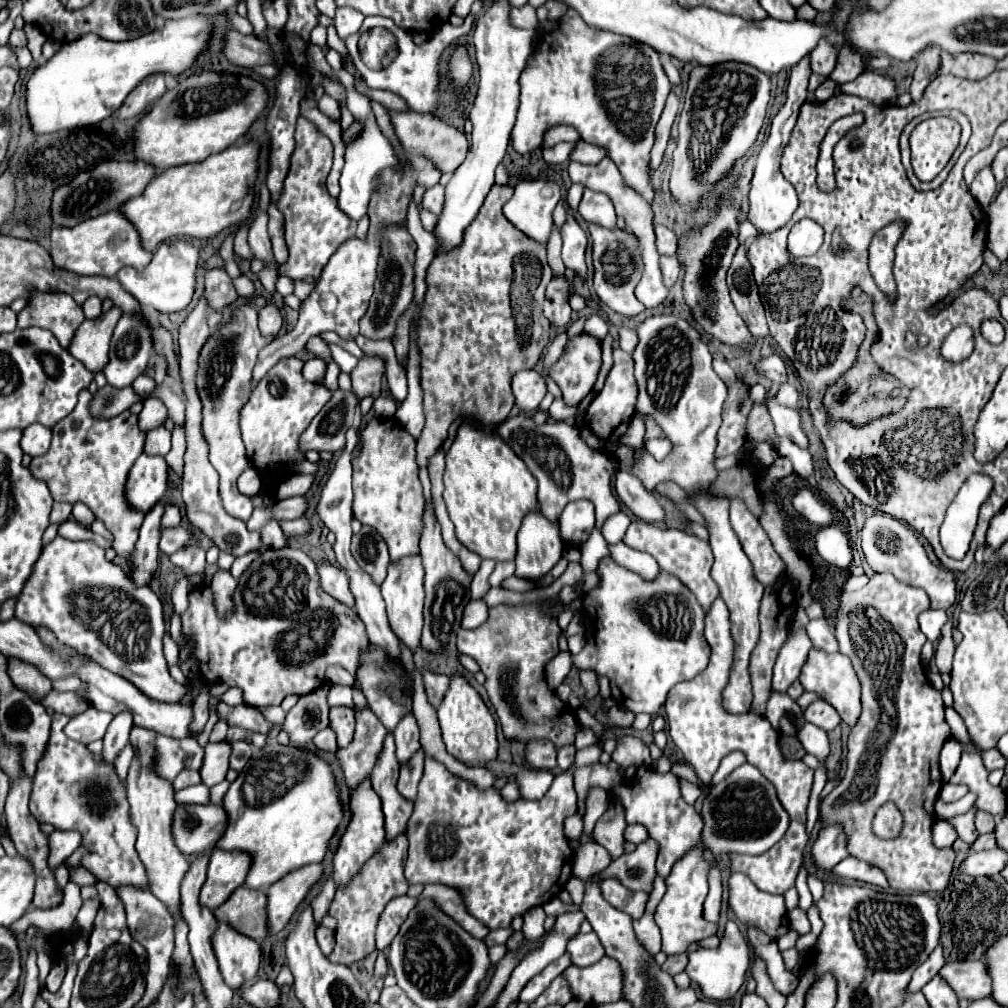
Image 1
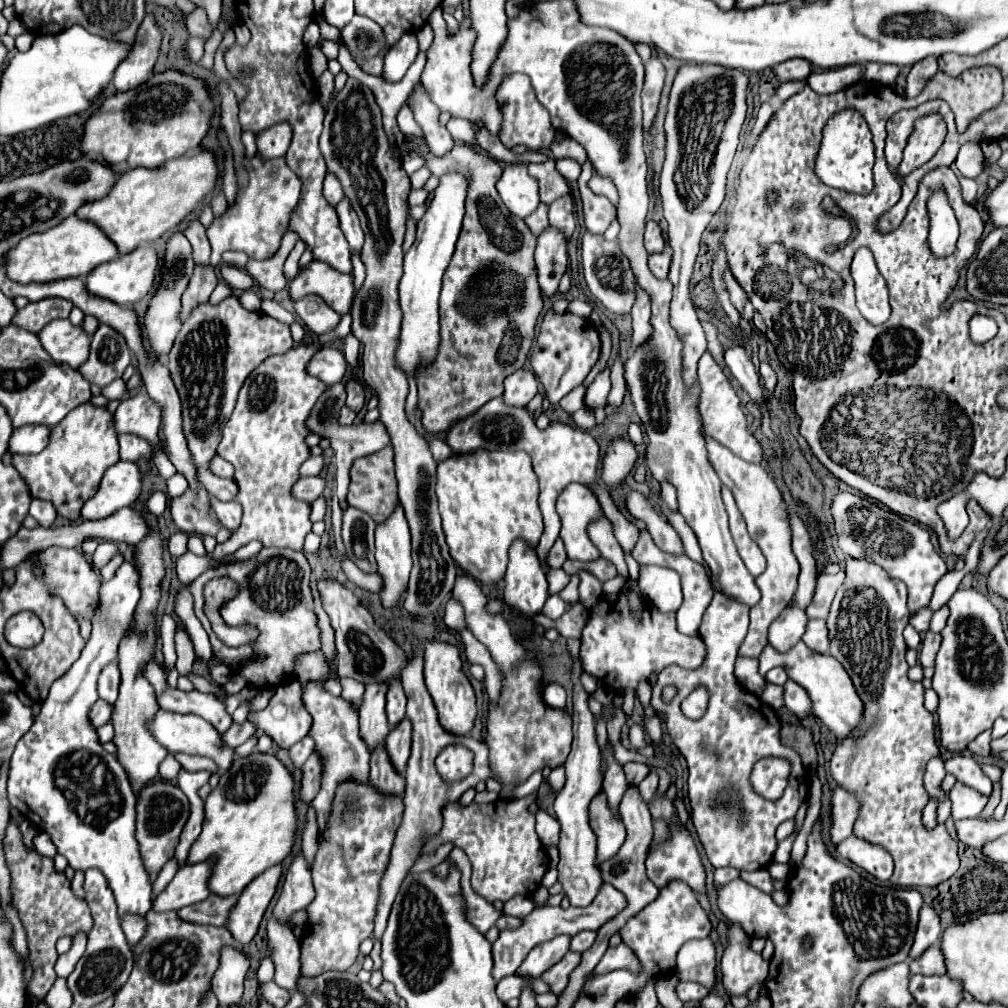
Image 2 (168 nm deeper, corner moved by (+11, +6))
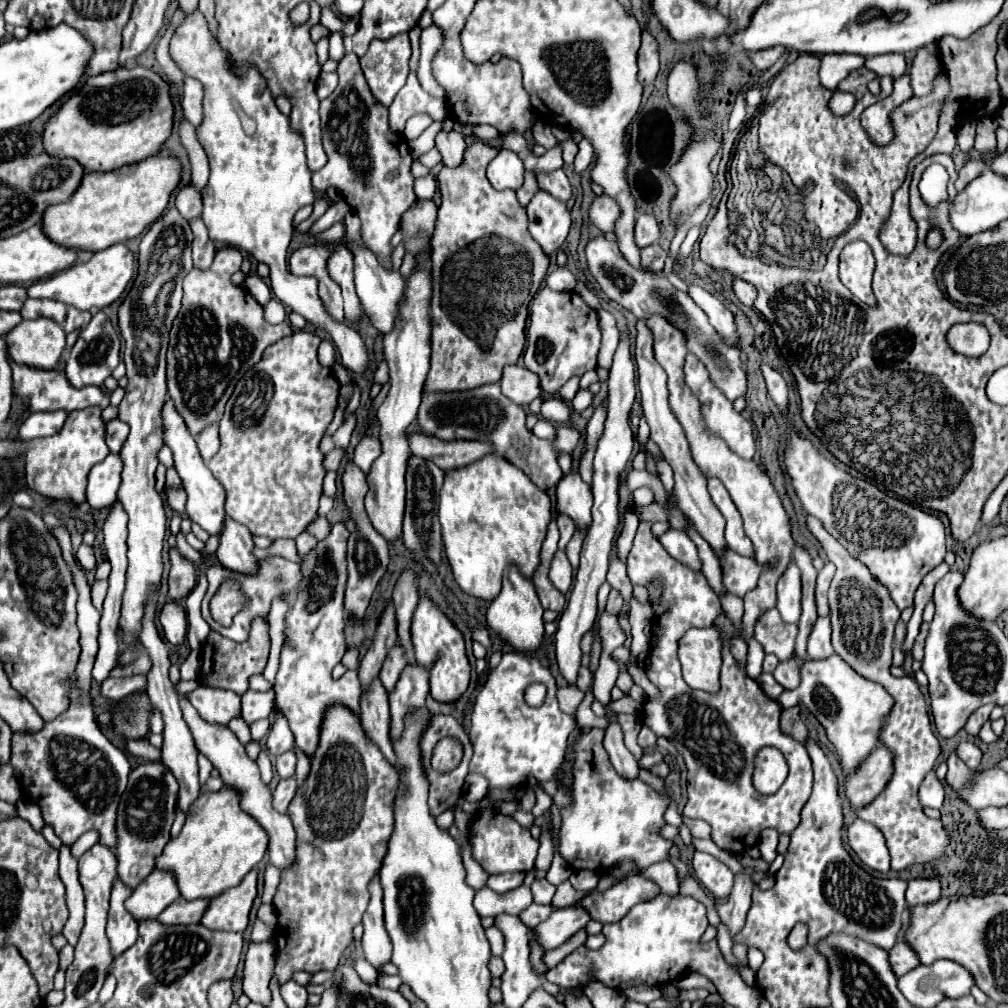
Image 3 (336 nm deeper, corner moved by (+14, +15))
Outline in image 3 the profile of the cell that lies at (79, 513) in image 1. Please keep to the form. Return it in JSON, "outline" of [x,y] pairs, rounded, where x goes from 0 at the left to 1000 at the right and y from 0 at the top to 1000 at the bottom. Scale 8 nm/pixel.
{"outline":[[[109,450],[89,466],[85,494],[91,506],[101,506],[113,500],[121,478],[123,458],[117,450]]]}

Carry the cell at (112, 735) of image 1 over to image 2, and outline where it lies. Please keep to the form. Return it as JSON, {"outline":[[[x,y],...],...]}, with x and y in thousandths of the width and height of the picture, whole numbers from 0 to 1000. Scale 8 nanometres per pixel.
{"outline":[[[110,656],[110,660],[106,660],[98,670],[98,691],[112,699],[116,695],[116,686],[118,686],[118,662],[116,656]]]}

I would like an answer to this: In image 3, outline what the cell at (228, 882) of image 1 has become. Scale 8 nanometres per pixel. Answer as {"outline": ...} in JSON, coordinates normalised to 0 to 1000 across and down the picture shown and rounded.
{"outline":[[[153,863],[137,881],[133,881],[131,889],[125,893],[125,901],[137,913],[155,911],[177,891],[179,883],[175,869],[165,863]]]}

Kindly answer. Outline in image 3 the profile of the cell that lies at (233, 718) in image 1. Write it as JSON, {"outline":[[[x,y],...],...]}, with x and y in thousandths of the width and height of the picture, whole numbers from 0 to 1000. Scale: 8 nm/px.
{"outline":[[[272,696],[272,706],[274,706],[274,710],[272,710],[272,718],[268,722],[268,730],[266,730],[264,742],[266,742],[268,748],[276,750],[278,746],[284,746],[284,744],[292,742],[292,730],[290,730],[286,714],[282,712],[282,708],[274,700],[274,696]]]}

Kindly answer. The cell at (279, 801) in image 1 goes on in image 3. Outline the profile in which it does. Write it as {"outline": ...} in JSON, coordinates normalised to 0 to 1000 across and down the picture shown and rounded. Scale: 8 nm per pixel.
{"outline":[[[222,778],[216,786],[200,786],[196,790],[194,798],[190,798],[190,802],[185,810],[185,817],[183,817],[179,829],[165,837],[163,845],[155,853],[155,861],[173,865],[179,887],[183,891],[187,891],[187,893],[206,891],[208,893],[208,891],[214,891],[216,887],[220,887],[222,883],[236,879],[240,875],[240,871],[262,851],[264,841],[266,841],[266,825],[248,808],[244,808],[238,802],[238,786],[228,782],[226,778]]]}

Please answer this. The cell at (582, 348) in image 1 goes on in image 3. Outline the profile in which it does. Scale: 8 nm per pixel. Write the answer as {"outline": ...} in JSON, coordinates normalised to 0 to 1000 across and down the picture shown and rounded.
{"outline":[[[544,284],[532,290],[526,302],[520,361],[524,367],[534,371],[540,389],[552,391],[565,373],[577,373],[583,367],[589,367],[593,345],[595,327],[591,308],[581,304],[571,290],[550,290]]]}

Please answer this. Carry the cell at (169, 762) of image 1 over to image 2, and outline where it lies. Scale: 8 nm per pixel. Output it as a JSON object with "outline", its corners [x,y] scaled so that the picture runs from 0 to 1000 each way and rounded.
{"outline":[[[174,749],[174,753],[186,765],[199,765],[199,763],[203,763],[207,767],[215,765],[215,759],[209,753],[205,753],[205,751],[197,751],[197,749],[191,749],[191,751],[188,751],[188,749]]]}

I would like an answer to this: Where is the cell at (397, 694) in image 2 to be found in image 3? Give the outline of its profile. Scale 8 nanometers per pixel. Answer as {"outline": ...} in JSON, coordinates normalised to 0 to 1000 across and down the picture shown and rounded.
{"outline":[[[393,639],[387,645],[387,649],[385,649],[385,653],[383,653],[381,661],[379,661],[379,667],[377,667],[377,677],[379,677],[379,681],[383,683],[385,688],[393,683],[393,677],[397,675],[397,669],[399,669],[401,663],[403,663],[401,645],[397,643],[397,639]]]}

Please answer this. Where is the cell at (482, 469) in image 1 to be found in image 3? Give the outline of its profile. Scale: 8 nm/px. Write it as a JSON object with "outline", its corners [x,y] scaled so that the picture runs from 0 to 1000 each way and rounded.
{"outline":[[[484,450],[460,464],[440,468],[435,512],[450,575],[460,587],[490,595],[504,560],[514,560],[520,571],[528,573],[532,560],[536,560],[536,542],[548,514],[548,498],[518,466],[498,452]]]}

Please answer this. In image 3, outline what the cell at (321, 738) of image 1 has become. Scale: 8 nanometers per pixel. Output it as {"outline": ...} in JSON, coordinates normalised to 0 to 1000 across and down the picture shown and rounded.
{"outline":[[[286,744],[274,752],[274,766],[278,768],[278,772],[292,770],[292,764],[294,764],[294,744]]]}

